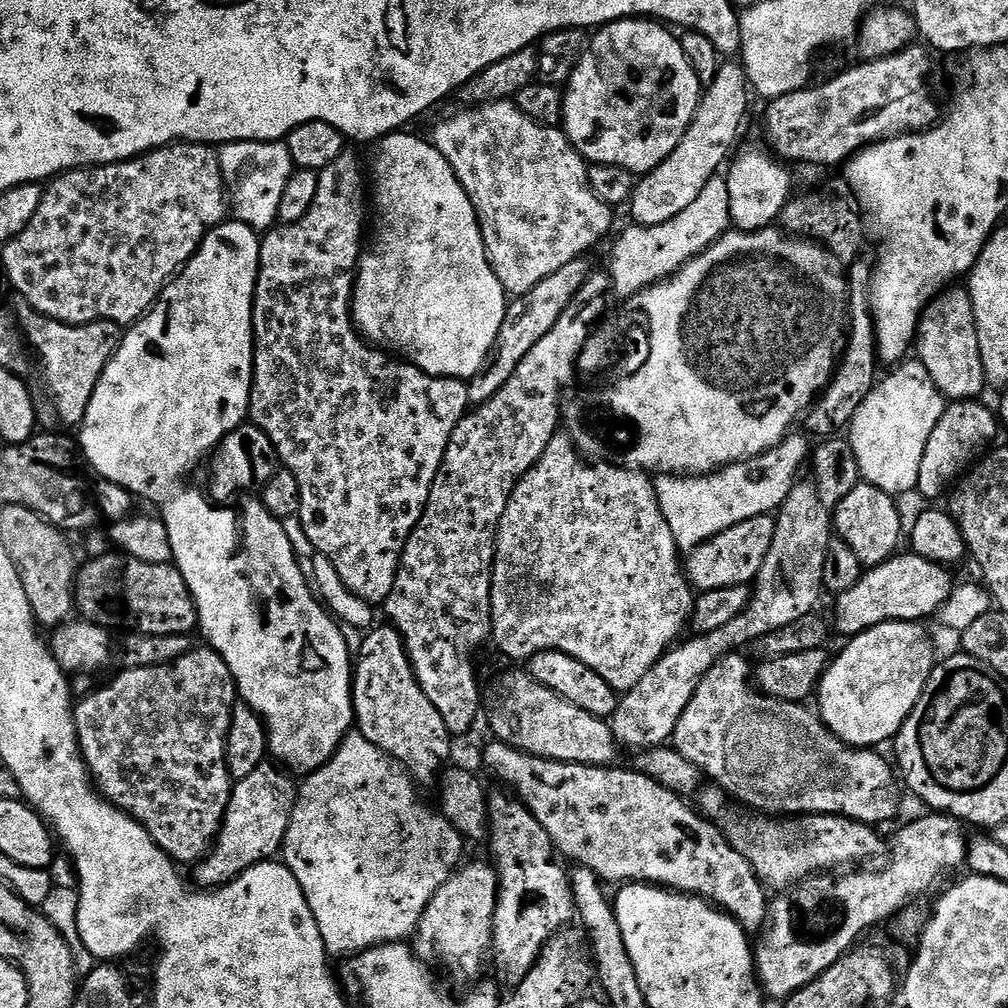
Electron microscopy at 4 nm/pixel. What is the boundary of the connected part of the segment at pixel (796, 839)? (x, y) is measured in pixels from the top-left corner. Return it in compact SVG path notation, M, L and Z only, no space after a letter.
M760 814L748 815L752 816L734 817L730 824L732 830L728 830L726 835L734 850L738 850L738 854L742 854L746 862L750 862L761 884L768 890L791 888L807 876L836 870L832 868L839 864L852 866L855 865L852 864L855 860L871 861L868 860L871 856L878 855L886 848L886 844L880 841L880 836L876 833L879 831L873 825L847 820L845 816L808 814L803 818L778 819Z

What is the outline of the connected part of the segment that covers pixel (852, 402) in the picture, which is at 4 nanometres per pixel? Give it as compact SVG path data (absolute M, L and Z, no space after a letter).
M876 329L870 332L851 332L846 336L846 343L842 348L842 359L833 371L831 381L823 392L819 393L814 407L807 413L807 431L816 438L832 438L837 435L836 424L847 425L852 419L858 401L878 383L878 357L876 355Z

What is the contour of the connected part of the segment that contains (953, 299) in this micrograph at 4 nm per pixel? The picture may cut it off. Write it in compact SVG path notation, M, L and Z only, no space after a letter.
M960 286L945 289L928 304L916 327L914 352L920 364L930 370L933 389L941 397L952 402L983 397L986 377L982 350L978 346L973 300L967 289Z

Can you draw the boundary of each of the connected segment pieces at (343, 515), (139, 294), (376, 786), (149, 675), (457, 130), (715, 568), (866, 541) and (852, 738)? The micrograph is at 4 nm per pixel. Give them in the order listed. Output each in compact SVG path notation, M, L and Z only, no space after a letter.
M352 150L344 151L338 158L334 158L334 162L330 162L330 166L319 172L318 194L306 218L287 225L288 236L265 235L260 241L260 269L252 303L252 334L256 341L256 353L252 359L252 397L248 415L251 423L257 424L266 434L266 438L274 442L274 450L280 456L281 465L290 469L294 478L298 478L302 494L298 525L300 524L301 530L304 531L305 538L313 544L317 553L325 555L334 564L342 582L354 595L368 605L380 606L394 586L396 571L400 569L400 559L404 553L404 543L408 541L426 510L430 490L444 461L450 438L460 419L469 411L470 405L465 381L447 376L431 376L403 359L369 344L360 335L353 321L352 293L356 287L356 269L362 255L362 241L365 239L364 176L366 180L366 172L365 169L364 172L360 169L359 158Z
M177 142L166 144L163 148L155 148L153 152L145 152L133 160L123 160L117 164L97 164L94 168L76 168L73 172L61 172L45 187L42 206L38 206L38 214L9 244L3 245L4 264L2 271L8 276L8 283L17 297L23 298L35 312L49 316L63 324L93 324L99 320L109 320L121 326L138 323L148 313L160 292L172 281L172 277L180 273L188 265L188 260L196 253L198 246L206 238L212 228L223 224L230 212L230 192L224 183L224 174L220 169L220 158L215 147L207 144L189 144Z
M358 730L348 733L348 737L340 743L339 750L335 752L330 762L322 765L317 772L307 773L303 780L296 793L292 821L286 830L282 860L288 865L294 878L298 878L298 886L302 886L302 894L314 914L318 934L322 934L325 949L329 953L337 952L338 955L344 956L343 958L348 958L357 952L365 952L368 948L377 948L380 944L398 944L407 941L420 925L420 919L430 898L434 898L436 891L452 877L452 873L457 868L461 867L465 859L463 858L464 847L466 847L464 837L458 830L454 830L454 826L450 826L450 822L435 807L427 808L420 801L420 796L416 793L417 781L408 775L407 768L398 763L393 756L387 756L385 752L378 750L378 746L374 746L374 742L367 740Z
M207 646L193 647L182 658L178 658L173 664L159 664L158 666L146 666L145 668L124 668L113 678L109 684L101 688L93 687L83 697L84 700L75 705L74 719L76 721L76 737L80 743L80 757L84 765L88 767L89 777L101 796L116 808L121 808L125 814L135 818L141 826L150 834L150 838L161 850L168 855L177 865L195 865L204 859L212 851L212 845L216 843L216 835L224 821L224 815L230 802L232 785L234 783L228 763L226 762L226 742L230 734L230 718L234 706L238 702L236 683L230 674L230 666L218 655L213 648Z
M506 100L497 104L468 106L460 111L464 112L454 113L449 120L442 121L433 130L432 136L430 135L431 143L436 145L439 152L446 158L446 162L450 162L458 182L464 187L470 202L474 206L476 217L480 223L480 233L486 246L488 261L492 263L492 269L498 278L498 282L502 282L505 293L509 297L524 296L528 291L534 289L538 282L542 282L544 278L549 278L555 271L562 269L562 266L566 266L568 262L574 262L575 259L591 253L591 248L611 230L613 209L606 202L602 202L602 198L598 198L598 194L594 194L594 190L588 181L589 165L584 157L580 155L580 151L568 140L566 133L560 128L547 128L530 118L526 118L526 114L522 114L522 110L518 110L515 103Z
M771 515L750 518L746 522L738 522L730 530L710 538L705 544L700 544L686 556L686 579L693 589L700 592L722 590L726 586L751 585L757 574L762 570L762 562L766 562L766 554L770 554L770 542L774 542L776 521Z
M858 483L842 502L831 513L834 532L839 539L854 550L858 562L865 570L876 568L897 555L900 535L904 532L904 524L900 521L900 508L896 505L897 497L890 492L878 490L873 484Z
M891 620L860 632L847 641L840 657L833 659L820 679L818 711L826 727L843 744L854 748L872 748L891 741L898 733L904 720L914 710L918 698L924 693L926 682L938 663L938 655L932 649L925 625L911 620Z

